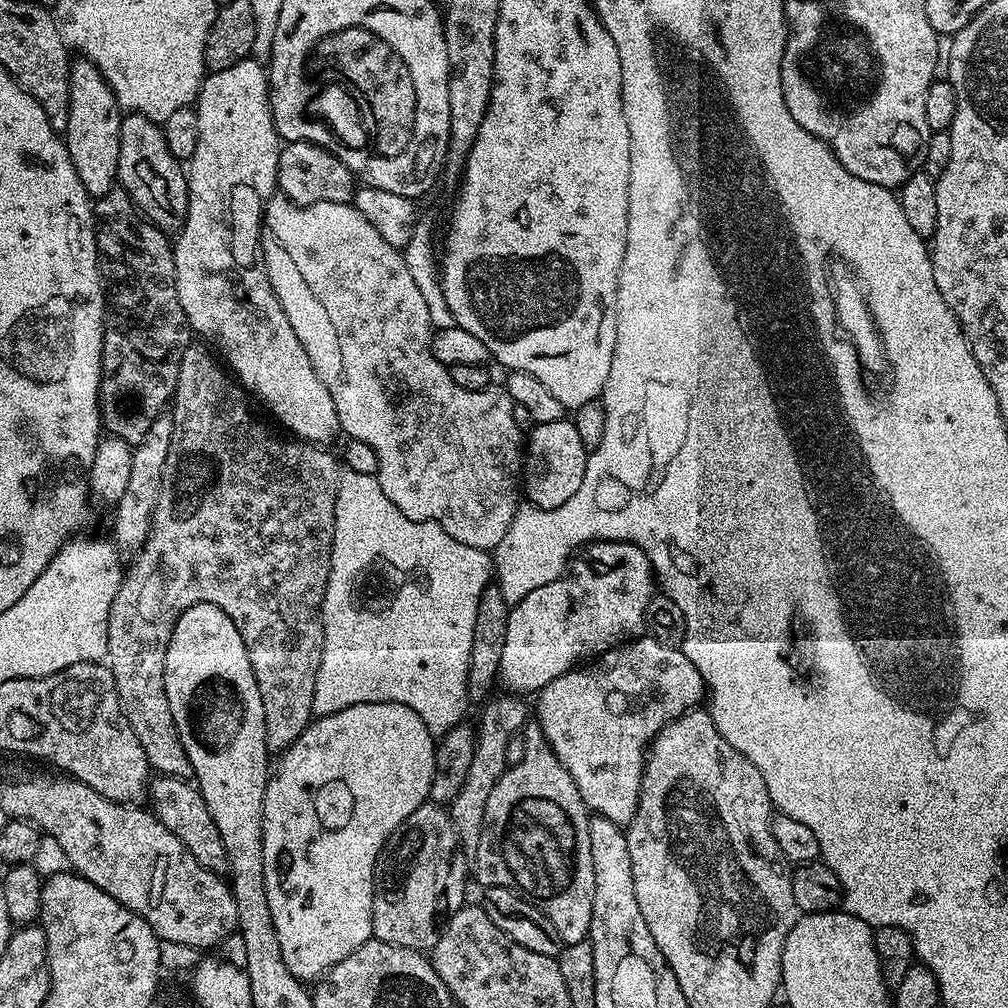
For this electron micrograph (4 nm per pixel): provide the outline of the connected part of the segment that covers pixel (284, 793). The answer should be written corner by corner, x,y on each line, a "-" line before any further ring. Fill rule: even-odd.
374,702
350,706
329,716
313,719
308,729
283,753
280,765
275,765
274,775
269,779
264,795
264,881
266,902
270,906
270,918
274,918
274,930
278,934
278,946
282,946
282,958
290,970
302,982
312,982
324,975
329,968
342,962
350,953
357,952
372,935
372,881
376,875
376,859
384,843
394,830
420,804
429,799
432,791
432,775
436,769
436,746
434,733
410,710
398,702

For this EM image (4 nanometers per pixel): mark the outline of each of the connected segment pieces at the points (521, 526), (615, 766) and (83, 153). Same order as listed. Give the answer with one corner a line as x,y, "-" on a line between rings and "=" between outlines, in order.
575,494
557,508
517,507
514,518
510,522
510,530
506,530
506,538
502,538
502,542
494,549
495,559
496,556
500,559
498,584
509,605
526,598
526,594
538,590
538,586
546,586
565,575
574,552
564,552
564,540
556,540
556,544
552,544
552,528
564,528
560,520
564,520
564,516
572,512
572,508
568,508
572,500
576,500
=
644,634
619,644
583,666
571,668
541,688
535,697
536,704
534,700
534,720
550,742
558,762
562,762
570,778
574,778
574,786
578,786
578,794
589,813
627,826
638,810
640,783
652,741
671,720
693,711
705,696
702,674
698,674
694,662
686,658
684,651
662,646
662,642
=
87,58
77,61
68,70
68,121
62,139
82,186
89,197
95,198
118,184
116,171
122,109
111,86
104,81
103,74
93,66
92,61

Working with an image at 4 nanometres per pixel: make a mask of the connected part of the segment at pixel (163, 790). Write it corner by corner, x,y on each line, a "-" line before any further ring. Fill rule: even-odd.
157,775
150,784
150,804
151,800
156,819
186,846
186,850
190,850
190,854
194,854
194,858
198,858
198,862
202,862
202,866
206,866
206,870
228,872
228,855
222,846
218,826
214,826
214,818
195,783
179,776

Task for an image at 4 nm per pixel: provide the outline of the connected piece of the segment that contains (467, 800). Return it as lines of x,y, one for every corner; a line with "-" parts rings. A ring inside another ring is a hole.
516,694
497,695
489,699
483,705
484,717
478,723
476,733
476,749
474,758
470,762
470,770
464,779
464,785
458,790
458,794
452,799
450,815
452,825
456,831
456,839
459,847
468,851
468,854
475,853
480,845
480,836
484,833
484,815
486,814
486,802
490,798
490,790
502,778
504,769
508,767
506,762
506,746
512,736
517,735
525,727
530,716
530,704
527,699
-
528,716
528,718
527,718
-
525,719
525,720
524,720

